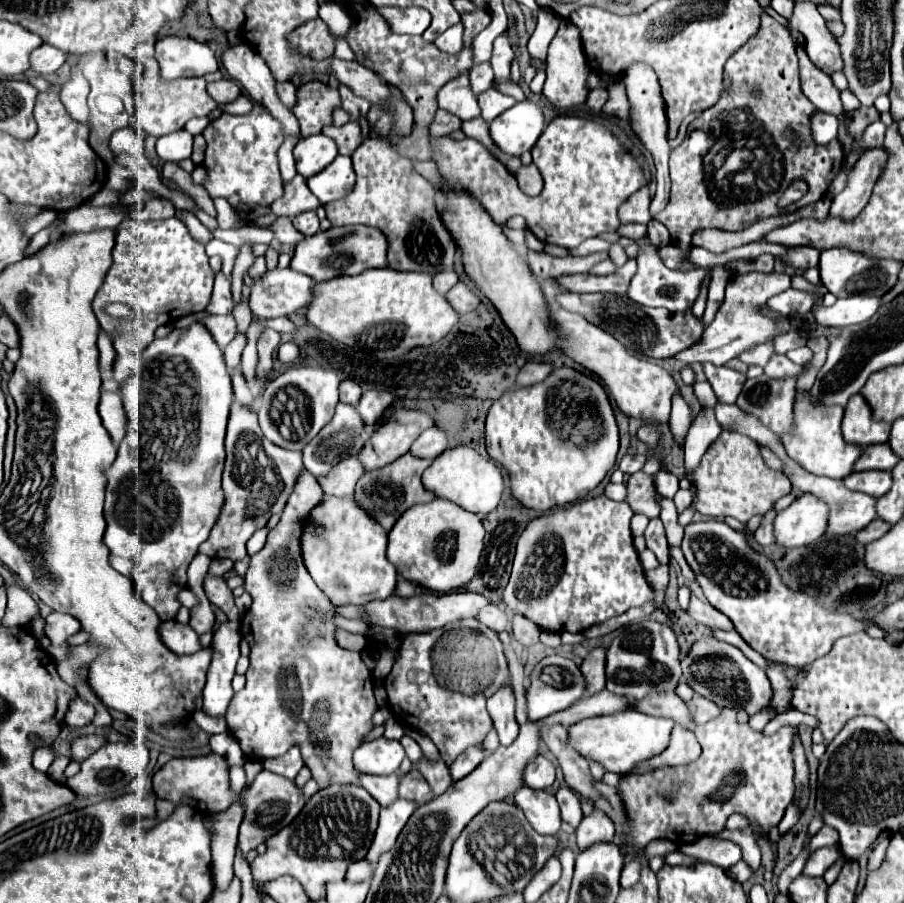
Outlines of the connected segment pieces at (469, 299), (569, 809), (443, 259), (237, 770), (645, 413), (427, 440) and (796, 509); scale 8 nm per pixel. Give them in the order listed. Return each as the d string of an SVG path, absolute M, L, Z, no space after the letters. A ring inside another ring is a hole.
M459 281L459 283L445 295L445 299L449 301L449 305L451 305L459 315L471 313L471 311L477 309L479 303L481 303L479 295L477 295L467 283L463 283L463 281Z
M561 787L557 793L557 803L561 807L561 819L567 821L571 827L577 827L583 819L583 813L581 813L581 803L579 803L579 797L575 791L571 791L569 787Z
M367 139L353 155L357 183L343 199L327 203L325 213L331 227L369 225L385 233L389 241L387 261L395 271L421 271L435 275L453 269L455 243L443 227L435 209L435 187L421 177L413 163L393 151L383 139Z
M235 766L230 769L230 785L234 794L241 792L246 781L246 774L243 766Z
M545 279L543 293L549 303L551 319L565 333L565 341L563 341L565 355L577 361L579 365L583 365L585 369L589 369L591 373L595 373L603 381L603 387L607 389L607 393L615 399L617 407L627 417L667 423L669 413L671 413L671 397L679 393L675 379L655 359L640 352L635 353L635 351L625 349L617 339L613 339L613 335L609 335L607 331L601 331L601 327L589 323L583 315L569 313L563 307L559 307L555 301L559 287L553 279Z
M431 427L423 431L421 437L415 439L409 453L419 459L435 459L447 449L447 437L443 431L437 431L437 427Z
M815 495L797 497L787 509L779 511L773 521L775 545L793 549L813 543L825 533L827 507Z

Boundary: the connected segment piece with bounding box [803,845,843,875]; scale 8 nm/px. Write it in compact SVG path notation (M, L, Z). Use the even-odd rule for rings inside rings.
M839 845L817 849L817 851L813 851L813 855L809 857L803 873L807 873L807 875L823 875L825 869L831 867L841 855L843 855L843 853L841 853Z

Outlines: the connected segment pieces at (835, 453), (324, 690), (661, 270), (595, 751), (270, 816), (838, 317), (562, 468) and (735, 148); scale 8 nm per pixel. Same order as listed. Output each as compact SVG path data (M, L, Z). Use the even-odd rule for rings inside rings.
M797 391L797 401L795 401L795 417L793 417L793 431L787 435L781 435L781 443L787 451L787 455L801 465L805 471L813 475L825 475L831 479L843 479L851 473L853 463L861 455L859 445L849 445L841 437L841 419L843 419L843 407L839 405L819 405L809 401L811 391Z
M303 471L297 479L297 487L285 505L279 523L269 531L265 547L255 553L245 573L245 591L253 597L251 607L241 617L241 637L251 647L251 665L247 669L247 685L233 695L225 719L229 733L239 741L249 759L263 761L287 753L293 745L299 747L303 763L311 769L319 787L331 783L357 783L359 773L353 767L351 755L361 745L361 737L367 735L373 725L371 717L377 711L373 697L371 671L355 651L347 651L335 641L335 605L313 583L309 571L301 559L301 529L309 513L321 503L323 491L309 471Z
M649 237L637 241L637 245L641 247L641 255L637 257L637 273L633 275L627 295L629 299L633 299L639 305L645 307L665 307L669 311L687 311L693 307L697 295L699 295L699 285L707 273L707 269L695 269L695 271L687 271L687 273L675 273L671 269L667 269L659 257L657 245L653 245L649 241Z
M627 709L621 713L601 715L577 721L569 727L569 745L585 759L591 759L605 767L605 771L613 773L629 773L635 763L641 759L649 759L663 751L665 745L669 745L669 735L673 729L671 719L663 717L649 717L637 709Z
M265 769L257 775L253 785L249 787L247 797L243 797L241 801L245 803L245 809L247 809L241 829L239 829L239 847L241 847L241 851L245 851L245 855L251 849L255 849L257 845L261 845L265 839L275 835L277 831L281 831L283 827L287 827L305 805L303 791L295 785L295 781L283 779L281 775L269 773Z
M851 295L843 301L837 301L833 307L819 307L815 309L815 321L829 327L843 327L853 323L863 323L875 309L879 309L879 299L873 295Z
M569 367L555 369L543 383L533 387L505 391L487 413L485 439L489 457L509 473L511 495L521 499L523 507L535 511L549 511L583 499L613 469L619 449L619 431L605 389L599 381Z
M763 13L759 31L725 63L725 91L721 99L689 125L685 141L671 151L669 201L654 219L669 229L673 245L677 245L687 255L693 247L691 235L699 229L743 231L760 219L783 215L785 211L777 207L777 199L793 179L805 179L809 185L809 193L801 201L791 205L787 213L817 203L827 193L831 179L843 169L845 155L839 139L833 139L829 145L813 143L809 133L809 117L815 111L817 109L803 95L799 85L795 41L789 29L775 21L771 15ZM787 129L793 131L793 139L787 139Z

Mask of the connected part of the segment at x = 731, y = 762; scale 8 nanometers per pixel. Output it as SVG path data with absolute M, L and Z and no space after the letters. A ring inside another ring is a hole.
M723 707L717 719L711 719L695 733L703 747L697 761L679 767L659 767L647 775L629 775L621 781L619 793L627 807L631 831L627 847L645 847L653 839L669 839L677 845L697 837L715 835L725 829L731 813L743 813L765 829L783 819L787 805L793 801L793 759L791 727L781 727L775 735L765 737L747 723L739 725L735 711Z

